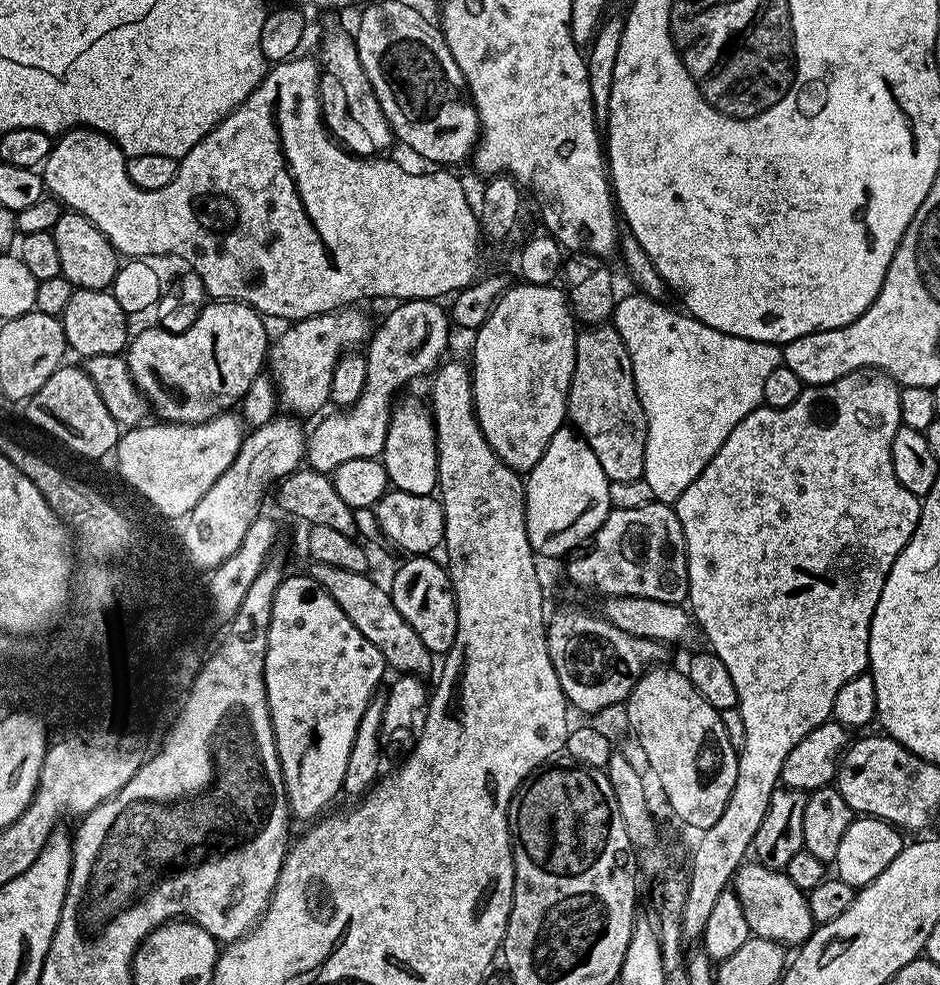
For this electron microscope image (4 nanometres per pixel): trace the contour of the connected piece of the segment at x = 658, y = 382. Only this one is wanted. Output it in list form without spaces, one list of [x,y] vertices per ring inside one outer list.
[[[641,294],[633,295],[624,297],[621,295],[615,301],[610,324],[622,338],[622,342],[626,346],[626,354],[630,354],[634,386],[636,387],[638,398],[642,402],[642,410],[648,419],[646,458],[644,459],[644,475],[642,479],[646,482],[646,486],[650,486],[650,494],[653,501],[675,505],[676,499],[682,494],[682,490],[686,490],[686,486],[690,486],[690,482],[694,482],[694,478],[698,478],[698,474],[702,474],[702,470],[710,462],[710,458],[714,458],[714,454],[718,454],[720,441],[730,438],[730,430],[734,430],[734,426],[738,426],[738,422],[742,422],[742,418],[746,418],[749,412],[753,412],[756,407],[763,405],[762,389],[766,383],[766,377],[774,369],[781,367],[782,348],[779,344],[767,344],[766,342],[758,342],[748,338],[738,338],[732,334],[726,334],[722,330],[714,330],[710,326],[703,324],[702,321],[689,316],[687,311],[679,310],[680,312],[675,312],[674,309],[667,308],[667,303],[652,300],[648,296]]]

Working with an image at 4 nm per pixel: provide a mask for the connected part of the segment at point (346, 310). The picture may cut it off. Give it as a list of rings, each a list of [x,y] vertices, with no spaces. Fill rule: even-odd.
[[[345,306],[335,312],[302,318],[289,323],[285,327],[288,329],[277,340],[275,337],[271,341],[270,375],[276,382],[279,403],[292,411],[289,413],[305,418],[311,412],[319,413],[319,408],[331,401],[330,382],[334,378],[334,366],[345,350],[359,349],[370,336],[370,324],[368,328],[367,318],[358,309]]]

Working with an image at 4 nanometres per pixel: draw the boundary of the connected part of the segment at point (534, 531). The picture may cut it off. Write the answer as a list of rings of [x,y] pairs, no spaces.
[[[575,428],[558,429],[550,438],[550,446],[546,446],[546,454],[524,480],[526,530],[533,553],[540,558],[575,553],[591,541],[612,509],[610,481],[602,470],[602,462],[594,458],[594,450]]]

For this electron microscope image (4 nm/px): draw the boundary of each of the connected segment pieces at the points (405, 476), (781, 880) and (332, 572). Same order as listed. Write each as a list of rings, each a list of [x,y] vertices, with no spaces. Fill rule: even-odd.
[[[412,400],[409,404],[397,403],[392,409],[392,421],[388,424],[388,433],[382,453],[382,463],[388,483],[395,491],[431,496],[437,491],[438,450],[436,449],[436,425],[433,424],[427,403]]]
[[[745,862],[734,877],[734,891],[738,902],[742,902],[751,935],[770,938],[785,946],[799,946],[812,935],[814,925],[807,895],[790,882],[784,871],[767,868],[759,862]]]
[[[319,562],[311,566],[313,567],[310,569],[312,579],[327,590],[330,598],[338,602],[338,606],[342,606],[346,618],[350,618],[350,622],[358,626],[358,631],[367,640],[374,642],[374,646],[378,646],[389,669],[397,668],[395,671],[400,674],[427,677],[427,672],[432,668],[434,653],[428,649],[426,642],[422,642],[422,638],[418,638],[414,626],[410,626],[410,622],[406,622],[406,618],[398,614],[398,606],[394,606],[392,593],[385,585],[383,588],[382,585],[375,584],[370,578],[371,575],[362,572],[342,570]]]

